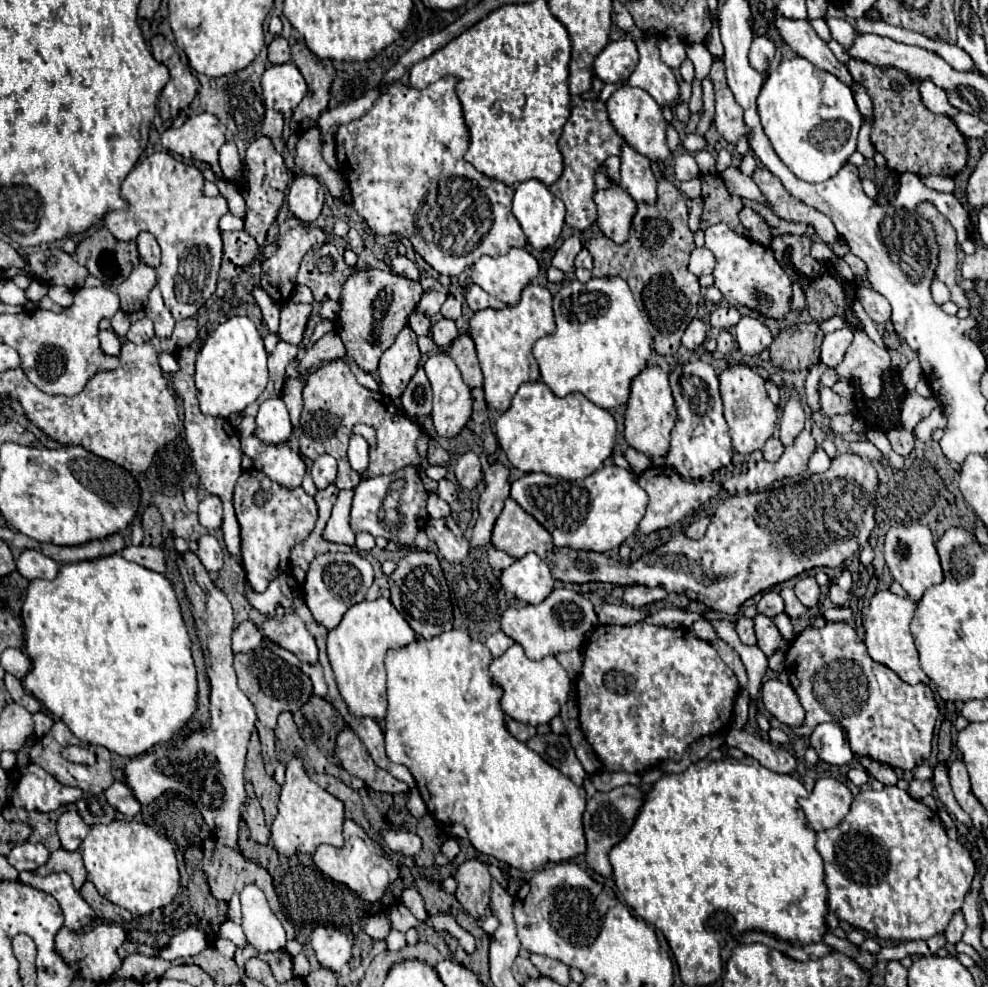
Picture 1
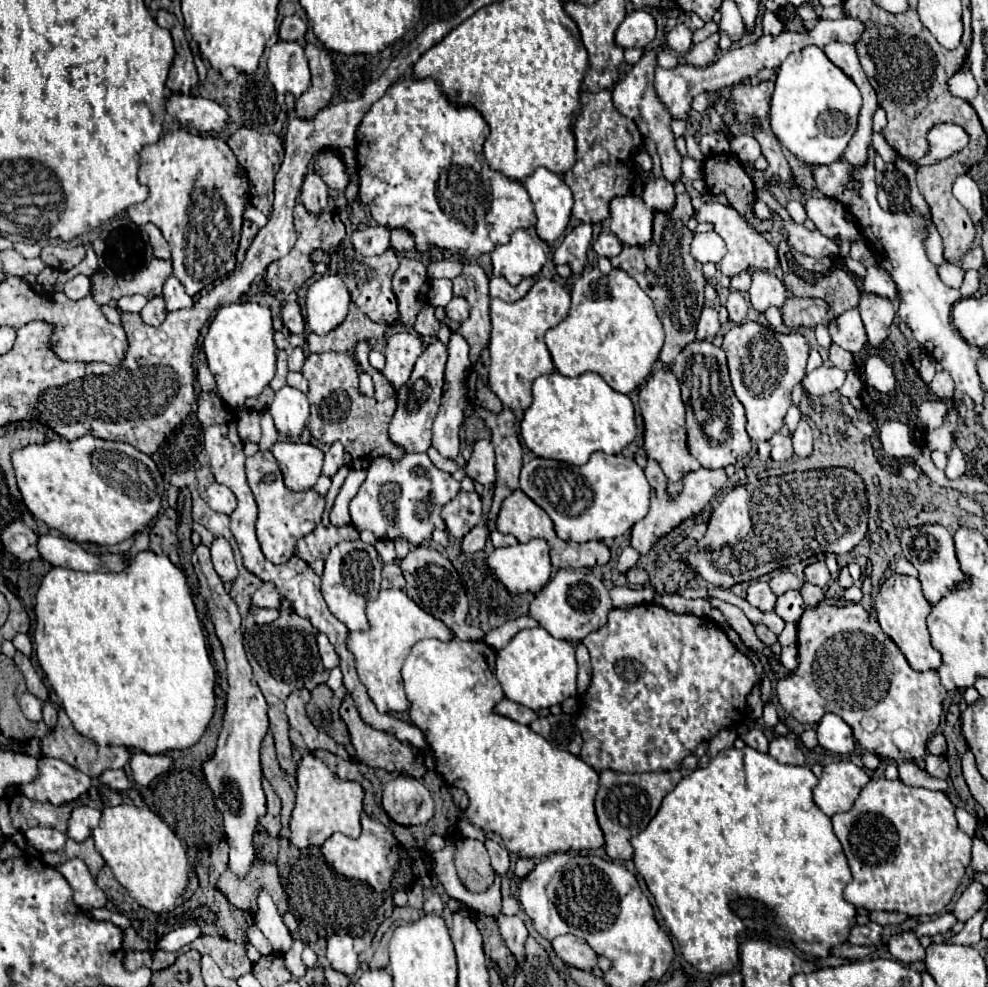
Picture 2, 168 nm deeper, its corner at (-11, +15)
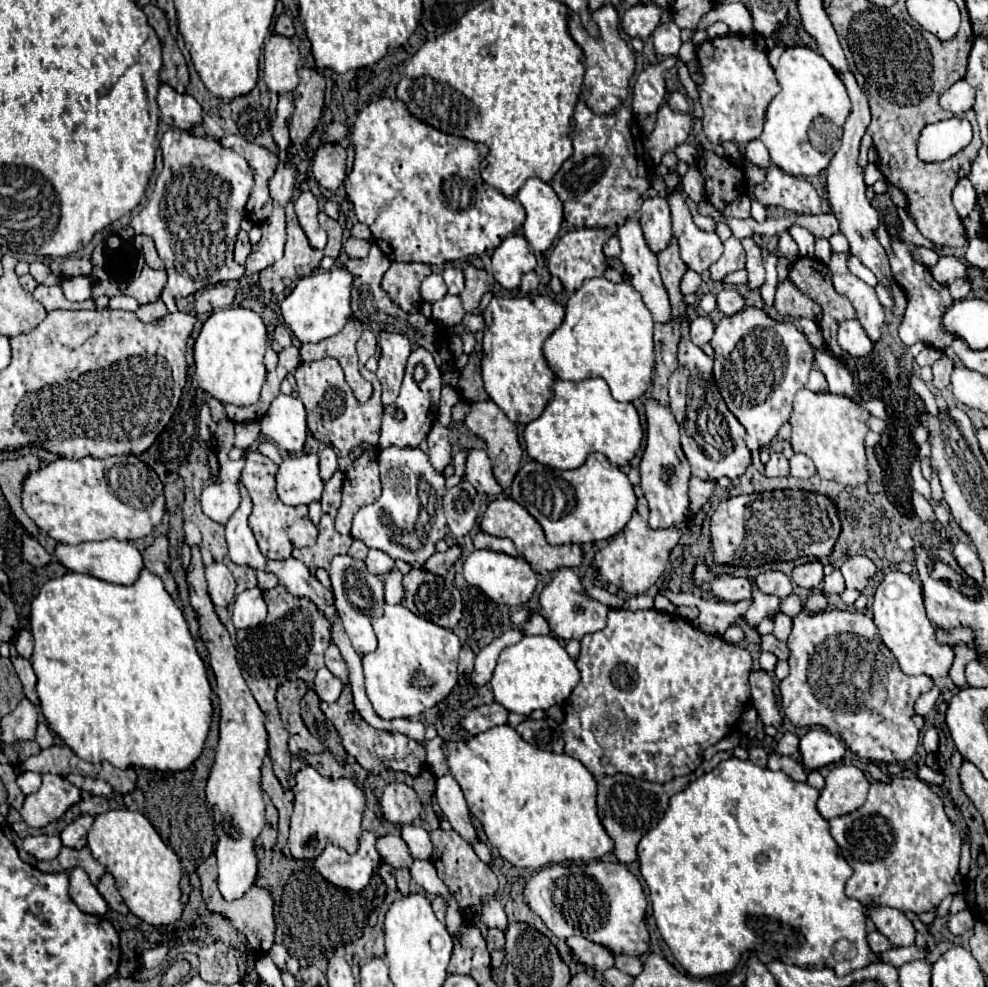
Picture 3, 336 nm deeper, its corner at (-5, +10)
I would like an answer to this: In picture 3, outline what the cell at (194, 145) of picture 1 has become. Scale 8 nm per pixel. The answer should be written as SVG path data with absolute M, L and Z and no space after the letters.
M169 85L159 87L157 103L161 109L161 119L175 129L189 131L191 127L199 125L203 121L203 109L201 105L187 93L177 93Z

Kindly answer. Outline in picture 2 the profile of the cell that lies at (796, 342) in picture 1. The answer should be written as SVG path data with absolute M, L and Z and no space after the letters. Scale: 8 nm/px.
M791 296L783 304L783 322L789 328L799 328L799 326L815 328L817 324L829 324L833 318L835 316L829 304L821 298Z

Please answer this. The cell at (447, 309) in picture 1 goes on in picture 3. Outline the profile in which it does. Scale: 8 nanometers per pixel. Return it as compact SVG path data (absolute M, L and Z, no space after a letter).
M445 267L443 279L445 279L445 285L449 289L449 295L461 295L461 291L465 289L465 285L463 285L465 279L463 279L463 271L461 269Z

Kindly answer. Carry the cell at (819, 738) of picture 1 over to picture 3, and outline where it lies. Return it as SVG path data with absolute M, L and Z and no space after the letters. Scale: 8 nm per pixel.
M811 729L807 735L801 737L799 751L803 755L803 763L809 769L819 769L819 767L825 767L829 763L841 761L843 753L845 753L845 747L829 731Z

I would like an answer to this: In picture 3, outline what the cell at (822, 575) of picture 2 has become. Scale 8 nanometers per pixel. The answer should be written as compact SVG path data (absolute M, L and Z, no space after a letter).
M813 561L813 563L805 563L805 565L795 567L793 581L805 589L819 587L819 583L823 581L823 565L819 561Z

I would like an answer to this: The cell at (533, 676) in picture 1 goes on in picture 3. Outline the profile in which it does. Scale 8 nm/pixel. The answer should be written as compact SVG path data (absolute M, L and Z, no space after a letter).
M525 635L519 643L505 647L497 659L497 667L491 679L495 701L505 705L509 711L523 715L529 715L535 709L549 709L553 705L561 705L569 699L577 683L579 669L575 667L575 661L567 655L565 647L551 635Z

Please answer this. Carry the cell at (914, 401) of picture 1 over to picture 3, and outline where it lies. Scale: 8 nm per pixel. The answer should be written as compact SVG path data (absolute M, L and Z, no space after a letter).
M949 357L937 361L933 365L933 387L937 387L937 389L949 387L951 385L951 381L949 381L951 371L953 371L953 361Z

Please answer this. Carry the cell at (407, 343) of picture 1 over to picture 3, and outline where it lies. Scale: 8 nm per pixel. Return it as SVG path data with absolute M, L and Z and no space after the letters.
M381 333L379 347L381 347L381 357L379 357L377 377L383 385L383 405L389 405L397 399L405 365L411 355L411 343L403 335Z

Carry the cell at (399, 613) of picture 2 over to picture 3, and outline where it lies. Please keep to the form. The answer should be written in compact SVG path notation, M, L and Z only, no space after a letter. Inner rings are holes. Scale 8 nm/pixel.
M401 603L385 605L383 609L385 611L381 617L371 619L379 645L373 653L365 653L361 657L367 697L375 713L383 719L417 717L447 697L457 683L457 659L461 643L453 631L413 615ZM419 667L423 667L423 673L433 681L433 689L423 689L423 693L409 685L409 677Z

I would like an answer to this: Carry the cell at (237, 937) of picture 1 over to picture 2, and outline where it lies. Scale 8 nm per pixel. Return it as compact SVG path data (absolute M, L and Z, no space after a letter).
M251 926L251 928L247 930L247 936L249 936L249 942L257 948L257 952L259 952L259 954L267 956L267 954L271 954L271 952L273 952L273 948L271 948L269 940L263 936L263 932L259 932L259 928Z

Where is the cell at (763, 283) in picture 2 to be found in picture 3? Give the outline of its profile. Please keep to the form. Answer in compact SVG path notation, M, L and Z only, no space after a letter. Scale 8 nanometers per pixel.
M743 239L741 243L747 251L747 267L745 267L747 269L747 287L751 291L757 291L765 283L765 269L763 269L763 263L761 263L761 251L753 243L753 239Z

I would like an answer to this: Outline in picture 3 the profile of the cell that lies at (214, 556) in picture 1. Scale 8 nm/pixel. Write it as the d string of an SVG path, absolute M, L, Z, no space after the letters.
M213 561L211 565L205 567L207 575L207 585L209 585L209 595L215 607L219 605L229 605L235 597L235 579L227 565Z

